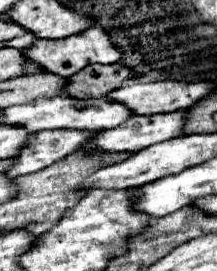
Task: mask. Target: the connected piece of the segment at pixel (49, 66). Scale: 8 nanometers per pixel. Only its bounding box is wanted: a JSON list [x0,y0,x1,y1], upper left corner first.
[22,26,122,78]

